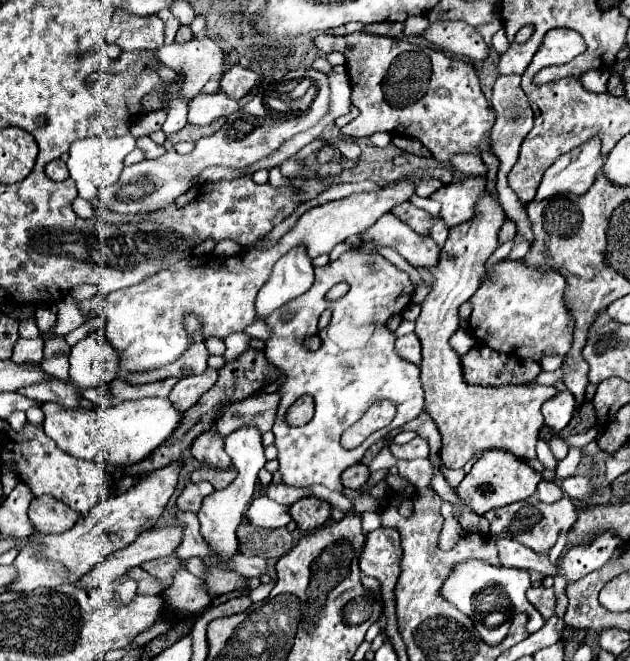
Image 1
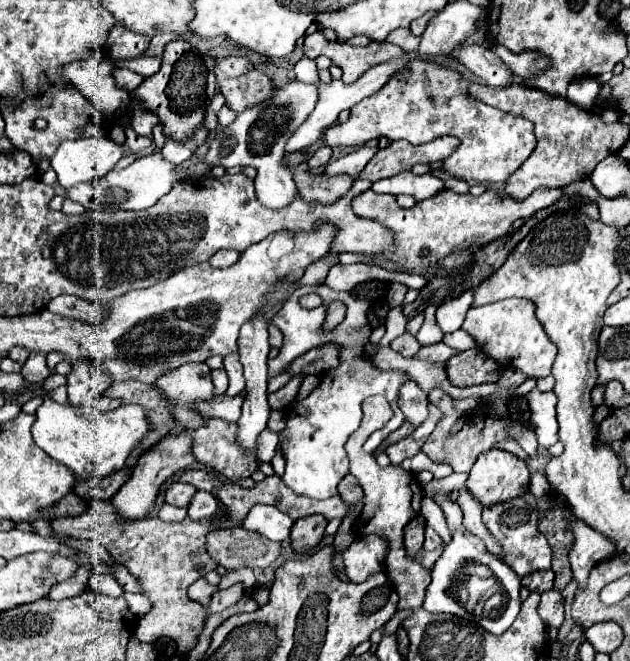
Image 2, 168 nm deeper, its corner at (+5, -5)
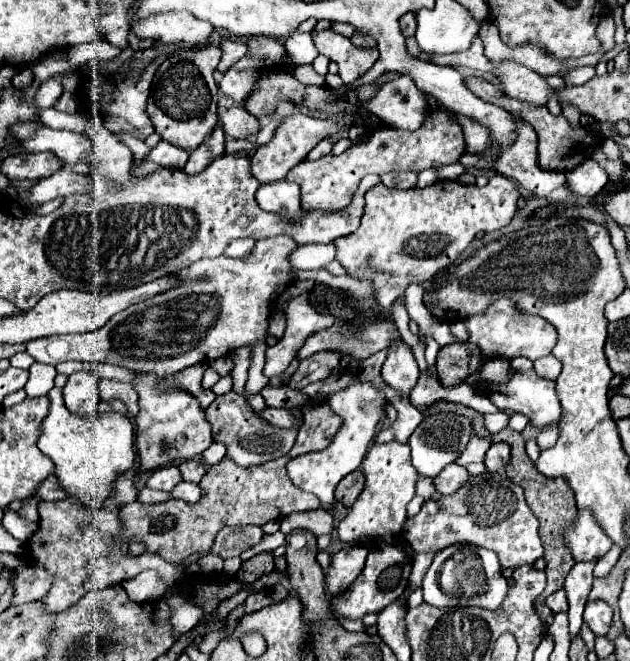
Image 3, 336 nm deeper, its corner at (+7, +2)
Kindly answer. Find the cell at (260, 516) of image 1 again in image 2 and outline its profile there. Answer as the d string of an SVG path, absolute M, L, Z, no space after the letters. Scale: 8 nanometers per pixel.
M253 505L241 523L241 527L245 527L247 531L265 535L271 541L287 539L291 525L293 525L293 519L289 515L269 505Z

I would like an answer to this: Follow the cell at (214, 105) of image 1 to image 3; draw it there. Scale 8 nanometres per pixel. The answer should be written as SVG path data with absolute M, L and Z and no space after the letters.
M229 108L223 116L223 130L227 136L231 138L241 138L241 140L249 140L251 136L255 136L261 130L261 124L255 116L251 116L245 108Z

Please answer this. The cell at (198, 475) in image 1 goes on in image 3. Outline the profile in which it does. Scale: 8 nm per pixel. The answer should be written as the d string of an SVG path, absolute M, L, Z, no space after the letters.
M185 460L179 464L179 470L181 470L183 480L187 480L187 482L199 482L203 478L203 474L207 472L205 464L199 460Z

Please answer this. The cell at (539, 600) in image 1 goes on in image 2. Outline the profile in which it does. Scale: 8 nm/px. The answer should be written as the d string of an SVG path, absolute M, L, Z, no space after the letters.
M555 589L541 593L537 613L545 621L545 625L559 627L563 623L563 597L561 597L561 593Z

